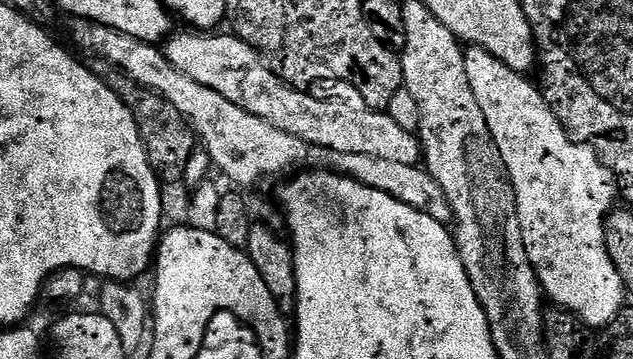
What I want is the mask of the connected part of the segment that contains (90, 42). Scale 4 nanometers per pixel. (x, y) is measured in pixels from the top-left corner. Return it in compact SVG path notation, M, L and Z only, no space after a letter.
M74 19L69 23L71 39L84 52L95 53L95 58L121 69L137 85L151 89L153 93L158 93L168 103L172 103L172 107L180 111L182 118L194 130L195 138L208 151L214 161L214 169L222 172L228 180L235 181L238 185L258 185L265 177L281 178L289 174L293 165L302 165L311 157L315 166L345 173L347 177L355 177L368 187L384 191L392 195L392 199L400 199L400 203L436 219L436 223L449 226L453 222L454 213L450 209L449 199L444 195L444 187L440 187L440 183L436 183L436 179L432 179L430 172L421 164L409 165L396 163L392 159L380 159L376 155L356 155L312 148L304 139L277 129L272 123L244 111L244 107L236 107L236 103L224 99L224 95L204 87L204 83L188 79L184 71L176 71L176 67L172 67L165 52L157 44L141 41L132 35L124 35L112 27L104 27L91 21Z

